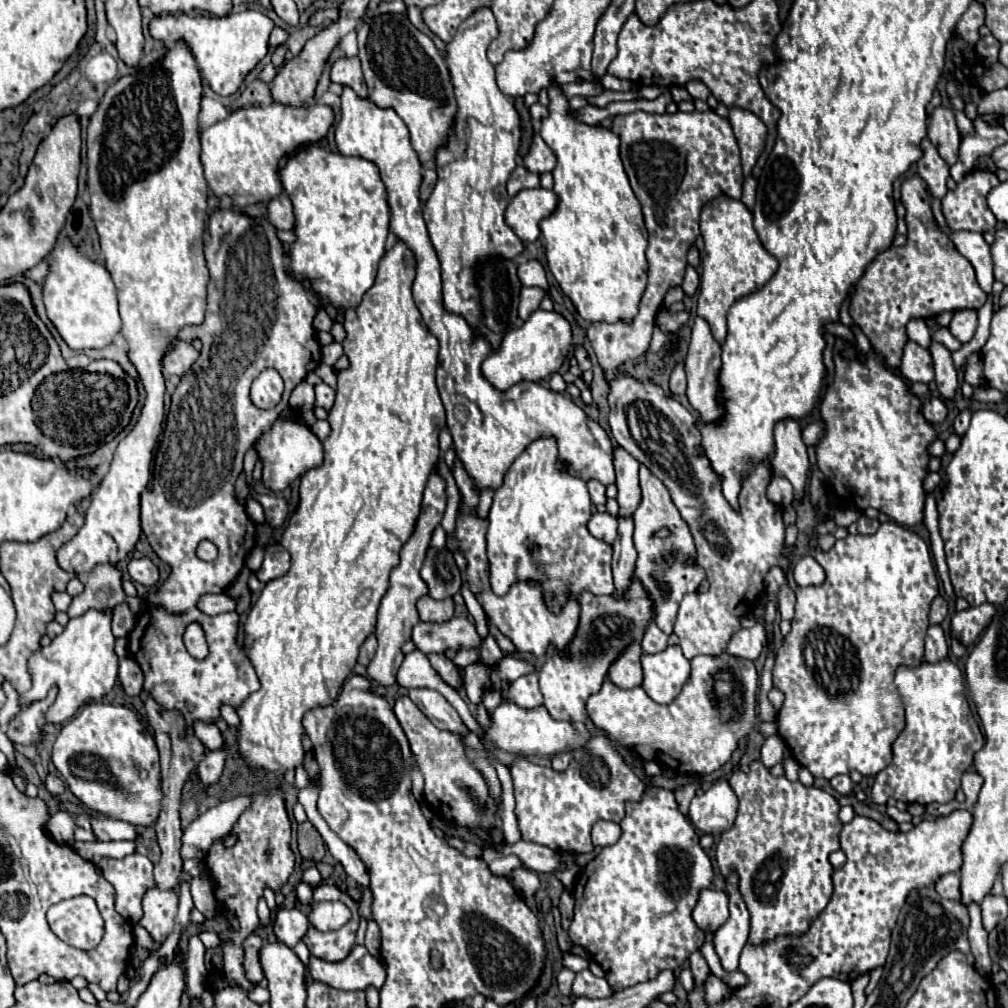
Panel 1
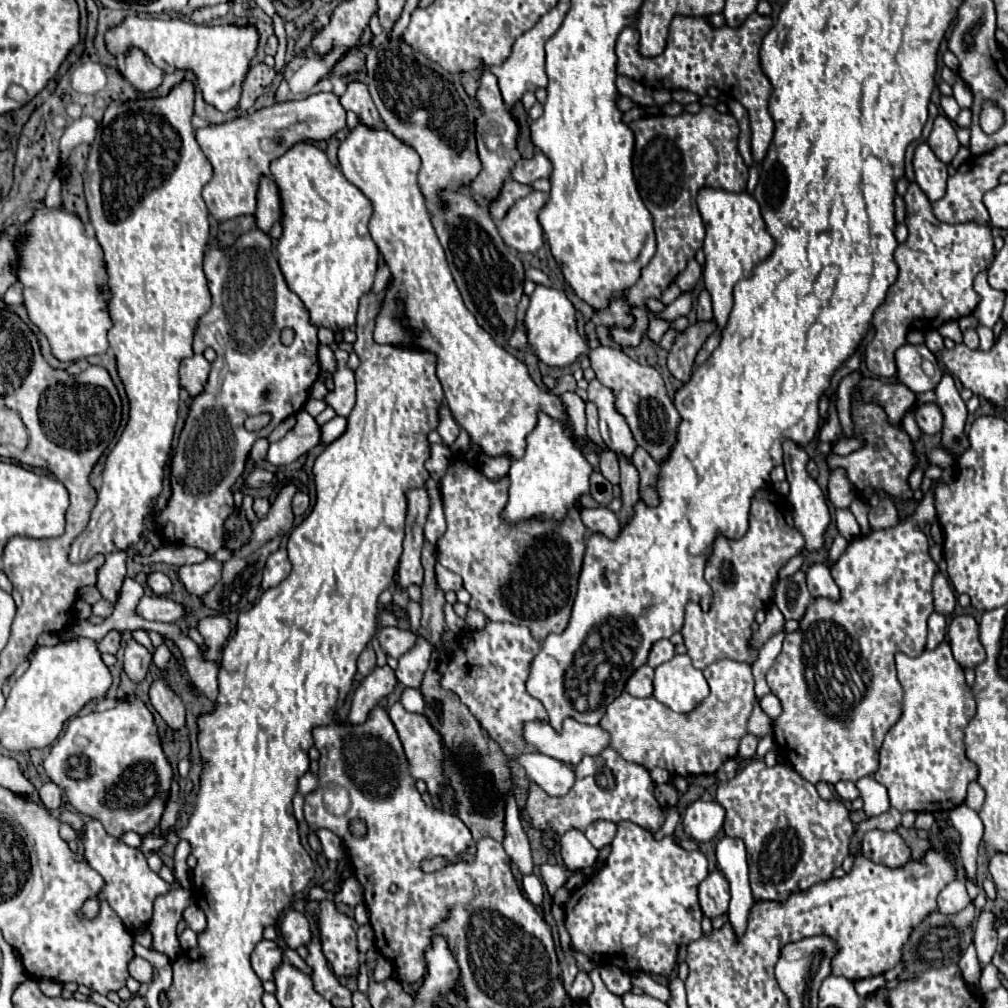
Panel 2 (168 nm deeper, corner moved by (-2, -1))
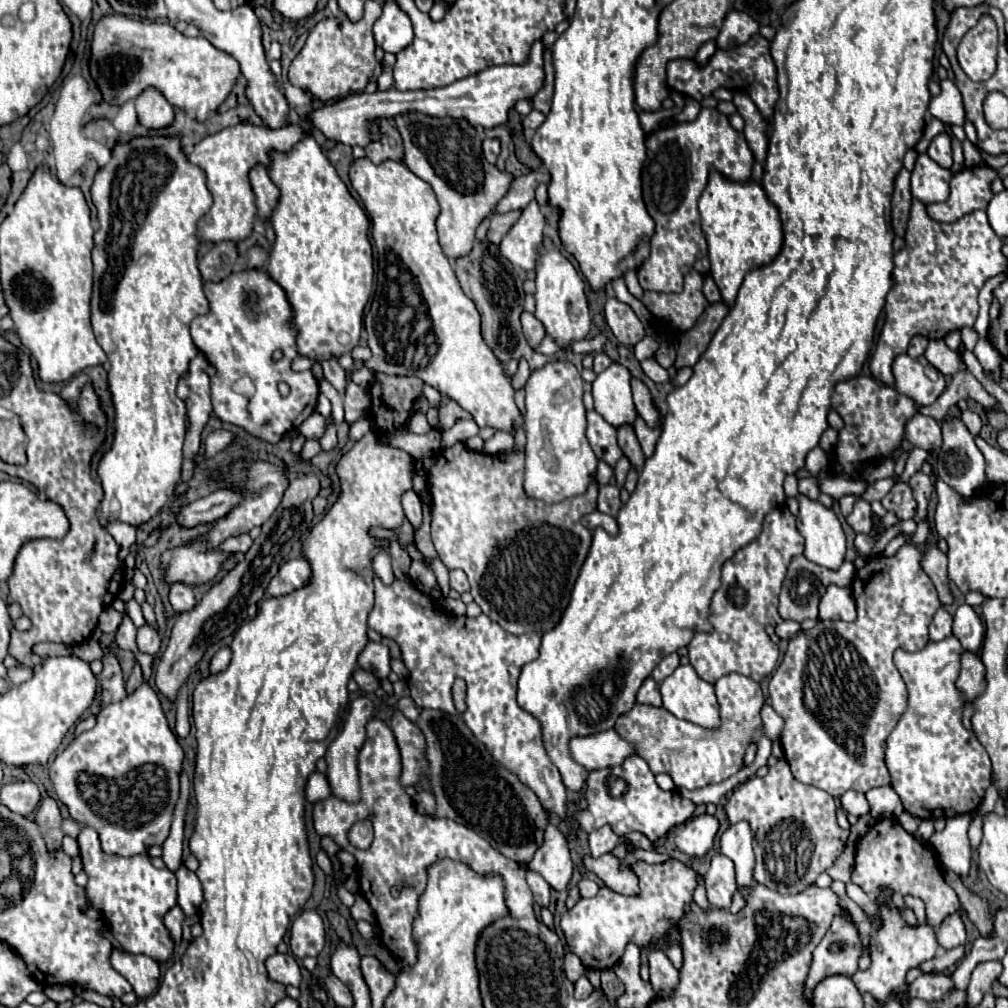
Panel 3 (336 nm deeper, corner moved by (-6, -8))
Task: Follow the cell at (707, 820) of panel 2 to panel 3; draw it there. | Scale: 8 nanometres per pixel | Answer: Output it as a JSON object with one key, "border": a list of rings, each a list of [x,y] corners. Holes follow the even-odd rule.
{"border":[[[702,814],[690,818],[676,828],[676,846],[688,856],[702,858],[712,848],[716,832],[718,832],[716,816]]]}

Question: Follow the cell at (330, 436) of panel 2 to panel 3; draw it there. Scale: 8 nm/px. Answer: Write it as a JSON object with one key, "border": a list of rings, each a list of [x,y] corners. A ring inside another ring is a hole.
{"border":[[[360,418],[356,420],[354,424],[350,424],[350,430],[348,430],[348,438],[350,440],[360,440],[370,428],[370,420],[368,418]]]}

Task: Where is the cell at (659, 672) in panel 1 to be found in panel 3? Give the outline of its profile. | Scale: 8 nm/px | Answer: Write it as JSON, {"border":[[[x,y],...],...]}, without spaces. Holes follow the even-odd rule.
{"border":[[[690,664],[678,666],[660,684],[660,692],[664,708],[676,718],[688,720],[702,728],[720,726],[714,686],[702,680]]]}

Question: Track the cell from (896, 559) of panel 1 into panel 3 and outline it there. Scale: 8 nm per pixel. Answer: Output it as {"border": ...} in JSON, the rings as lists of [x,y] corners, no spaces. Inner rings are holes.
{"border":[[[904,544],[890,558],[884,554],[870,558],[866,566],[868,572],[856,572],[852,584],[858,618],[854,622],[820,620],[818,626],[808,632],[798,632],[796,638],[788,642],[786,654],[770,678],[768,692],[772,708],[786,722],[780,736],[784,756],[794,778],[802,784],[816,786],[834,798],[840,798],[846,790],[868,792],[870,788],[890,784],[890,774],[884,764],[884,744],[908,704],[906,684],[892,662],[892,654],[898,648],[908,652],[922,650],[928,644],[928,624],[940,608],[936,588],[920,562],[922,552],[910,544]]]}

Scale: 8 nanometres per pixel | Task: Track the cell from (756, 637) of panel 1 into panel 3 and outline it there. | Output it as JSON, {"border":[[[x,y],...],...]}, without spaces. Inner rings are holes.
{"border":[[[784,620],[784,622],[776,624],[776,636],[780,640],[790,640],[798,630],[800,630],[800,624],[792,622],[792,620]]]}

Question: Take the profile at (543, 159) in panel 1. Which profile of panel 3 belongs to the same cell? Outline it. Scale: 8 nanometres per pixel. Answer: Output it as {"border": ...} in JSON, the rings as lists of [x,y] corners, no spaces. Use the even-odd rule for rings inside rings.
{"border":[[[530,170],[524,176],[516,176],[512,180],[512,186],[504,194],[504,198],[498,202],[496,210],[498,212],[508,212],[508,210],[518,210],[526,208],[530,200],[534,200],[534,190],[540,182],[550,182],[550,172],[546,170]]]}

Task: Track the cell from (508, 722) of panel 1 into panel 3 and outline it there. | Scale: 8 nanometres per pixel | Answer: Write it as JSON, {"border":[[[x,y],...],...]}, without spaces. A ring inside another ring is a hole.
{"border":[[[614,730],[572,738],[572,758],[586,770],[620,766],[632,752],[632,744],[622,740]]]}

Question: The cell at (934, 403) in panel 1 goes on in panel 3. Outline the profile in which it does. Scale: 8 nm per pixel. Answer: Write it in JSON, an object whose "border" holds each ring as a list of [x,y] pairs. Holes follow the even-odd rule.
{"border":[[[914,414],[912,420],[906,424],[906,438],[910,440],[912,446],[920,446],[924,450],[938,450],[942,444],[942,432],[940,432],[940,424],[930,418],[930,416],[922,416],[922,414]]]}

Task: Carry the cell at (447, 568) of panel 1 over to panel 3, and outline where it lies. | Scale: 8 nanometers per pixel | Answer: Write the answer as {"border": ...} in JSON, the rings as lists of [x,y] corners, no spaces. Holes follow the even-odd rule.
{"border":[[[450,570],[450,588],[454,588],[456,592],[464,594],[470,590],[470,584],[468,584],[468,578],[462,570]]]}

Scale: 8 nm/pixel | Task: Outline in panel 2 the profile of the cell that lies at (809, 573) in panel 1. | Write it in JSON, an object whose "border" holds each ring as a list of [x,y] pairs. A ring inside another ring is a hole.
{"border":[[[814,563],[806,571],[806,579],[808,579],[808,589],[810,589],[812,597],[826,597],[832,601],[840,599],[840,589],[834,583],[830,569],[824,563]]]}

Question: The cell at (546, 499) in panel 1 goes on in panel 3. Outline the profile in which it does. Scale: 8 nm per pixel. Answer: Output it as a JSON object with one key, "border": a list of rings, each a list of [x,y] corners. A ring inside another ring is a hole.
{"border":[[[548,362],[544,368],[534,370],[530,380],[526,382],[526,414],[524,414],[524,430],[526,430],[526,470],[524,470],[524,492],[528,498],[542,500],[546,504],[562,502],[570,496],[584,494],[592,482],[596,472],[596,456],[586,440],[586,416],[582,404],[582,376],[578,374],[576,366],[570,362]]]}

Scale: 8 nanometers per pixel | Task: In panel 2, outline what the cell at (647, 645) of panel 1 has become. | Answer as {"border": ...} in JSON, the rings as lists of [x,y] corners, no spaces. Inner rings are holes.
{"border":[[[662,639],[662,641],[654,643],[654,647],[650,651],[650,657],[648,657],[648,665],[658,667],[658,665],[670,661],[672,657],[674,657],[674,645],[668,639]]]}

